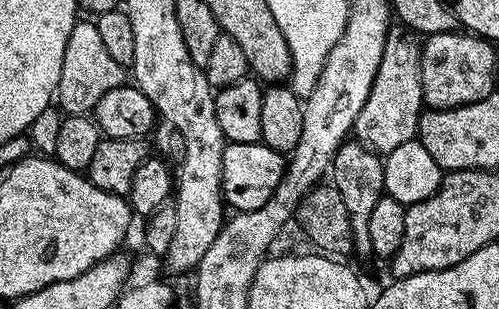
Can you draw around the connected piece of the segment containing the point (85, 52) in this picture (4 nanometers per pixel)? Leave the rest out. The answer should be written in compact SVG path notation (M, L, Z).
M88 18L77 19L74 30L70 30L70 38L66 42L66 54L62 54L62 74L58 78L56 96L58 104L70 116L83 116L95 109L98 98L109 90L114 90L120 84L125 83L125 65L114 62L114 58L106 50L98 35L95 23Z

